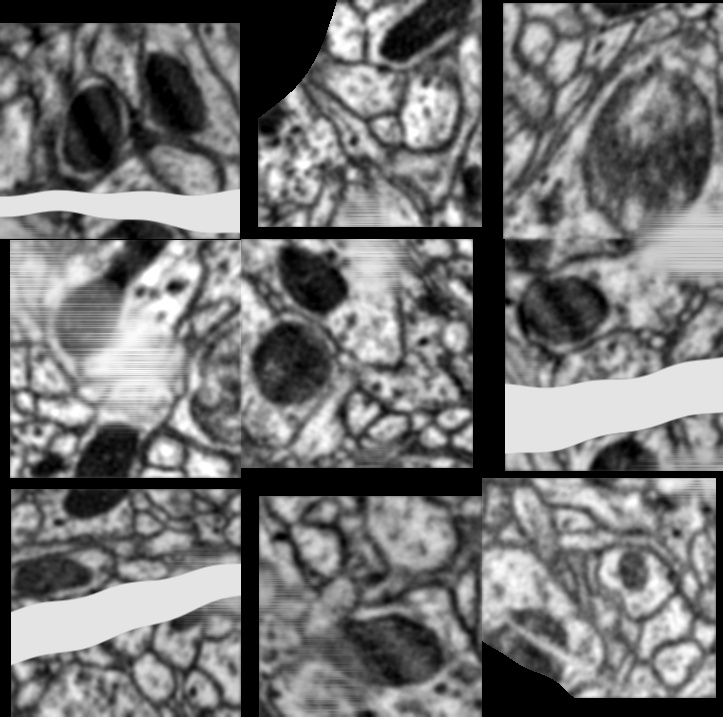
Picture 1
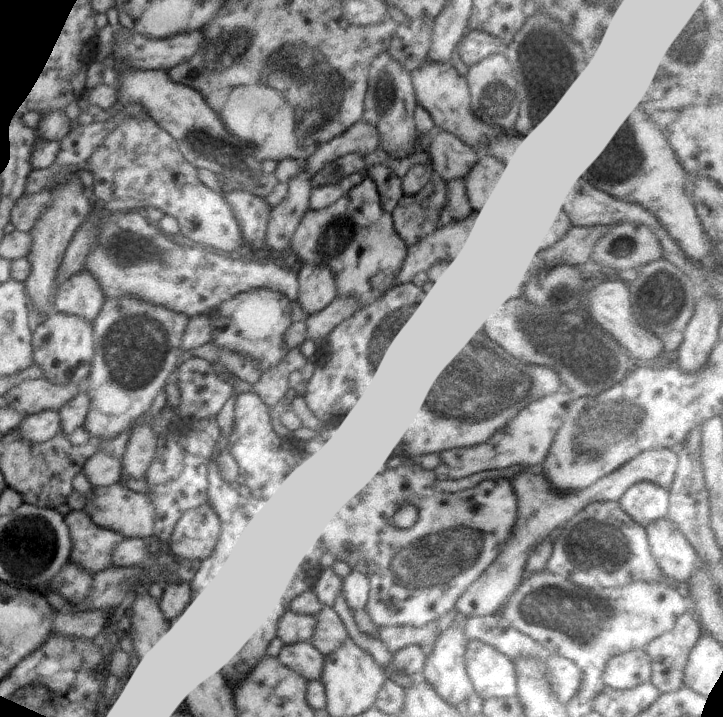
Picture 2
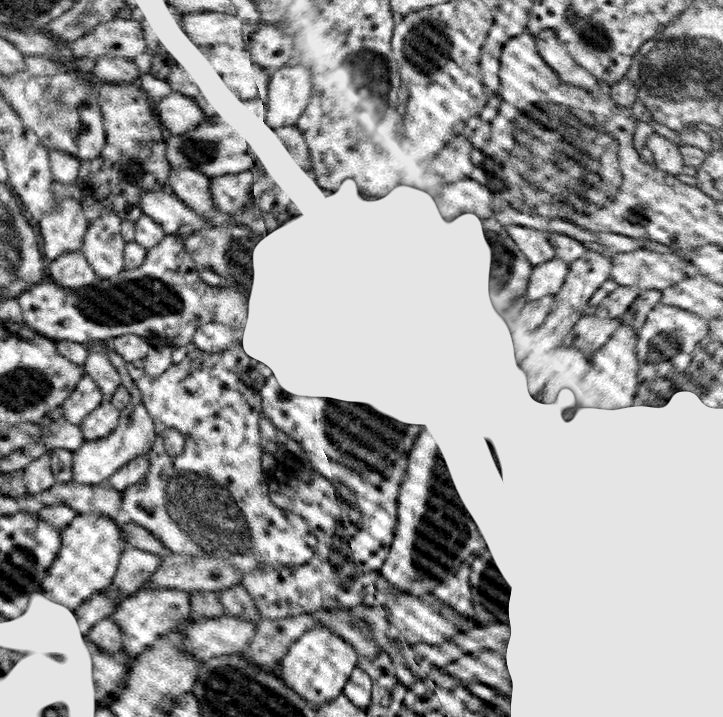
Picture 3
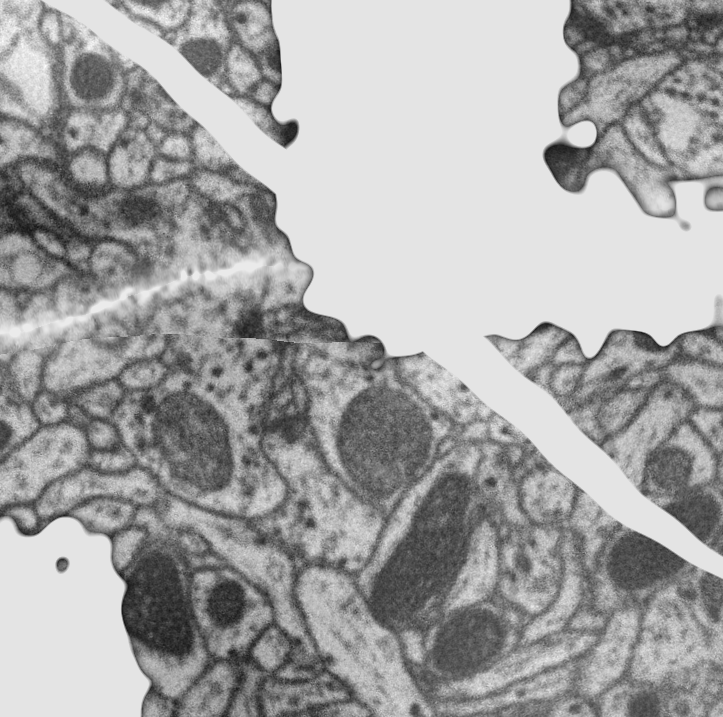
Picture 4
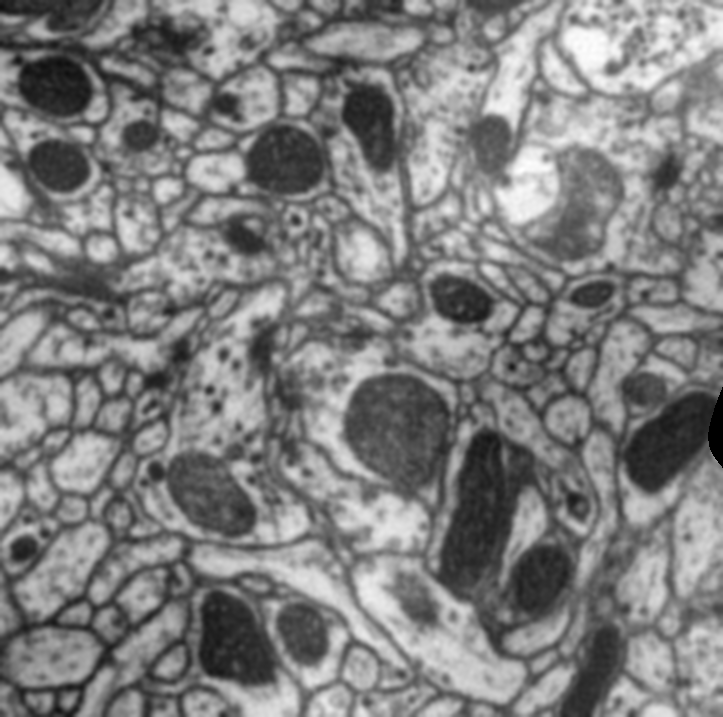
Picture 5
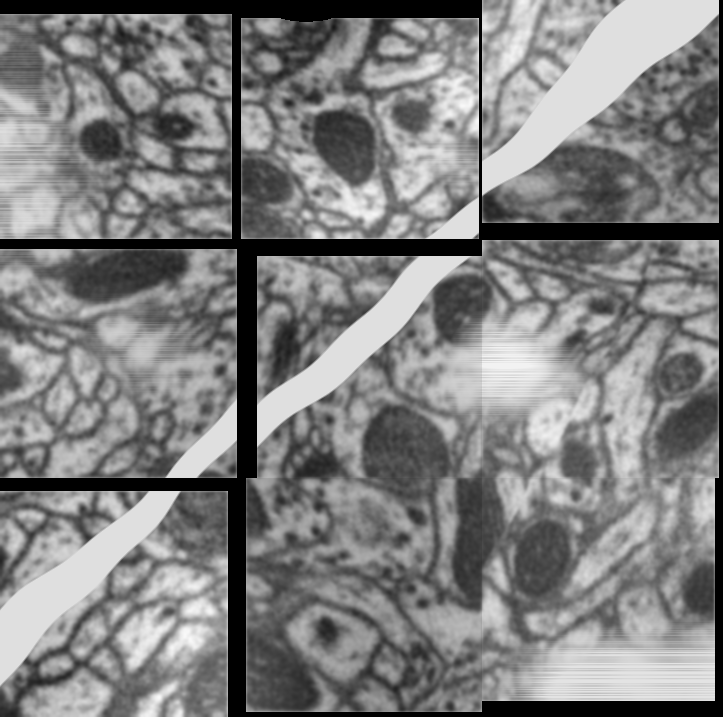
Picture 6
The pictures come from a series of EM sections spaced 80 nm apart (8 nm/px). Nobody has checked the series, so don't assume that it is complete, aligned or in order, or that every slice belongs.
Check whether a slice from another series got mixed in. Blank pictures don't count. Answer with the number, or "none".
none

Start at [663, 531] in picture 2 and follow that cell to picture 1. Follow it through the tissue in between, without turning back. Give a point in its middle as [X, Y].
[344, 34]

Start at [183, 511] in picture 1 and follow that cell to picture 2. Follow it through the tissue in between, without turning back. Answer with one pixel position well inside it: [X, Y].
[123, 511]

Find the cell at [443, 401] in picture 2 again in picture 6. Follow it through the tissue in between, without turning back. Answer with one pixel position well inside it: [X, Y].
[404, 460]

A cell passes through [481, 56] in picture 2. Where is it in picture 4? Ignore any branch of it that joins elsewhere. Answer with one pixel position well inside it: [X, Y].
[720, 427]

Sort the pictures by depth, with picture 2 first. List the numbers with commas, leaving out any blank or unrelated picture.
2, 5, 4, 6, 3, 1

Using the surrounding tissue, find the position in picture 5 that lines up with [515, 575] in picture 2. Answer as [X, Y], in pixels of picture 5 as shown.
[235, 575]

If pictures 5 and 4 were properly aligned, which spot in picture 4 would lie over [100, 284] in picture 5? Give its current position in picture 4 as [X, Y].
[73, 215]

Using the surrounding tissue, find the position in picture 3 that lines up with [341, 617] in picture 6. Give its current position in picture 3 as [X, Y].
[325, 648]

